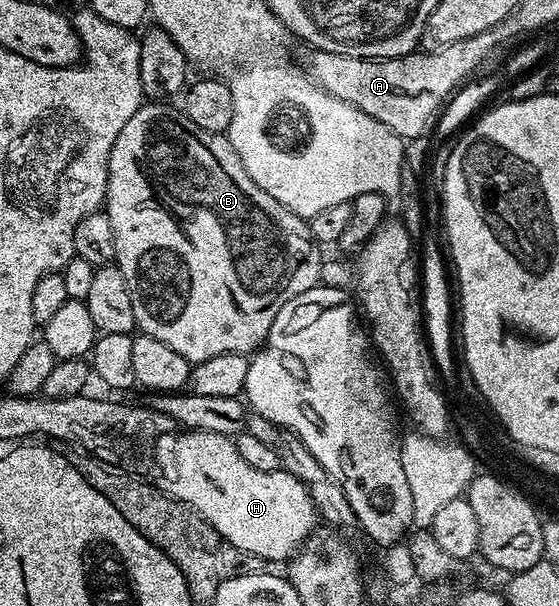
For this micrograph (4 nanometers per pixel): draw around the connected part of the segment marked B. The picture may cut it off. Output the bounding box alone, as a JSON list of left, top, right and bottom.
[105,101,324,365]

